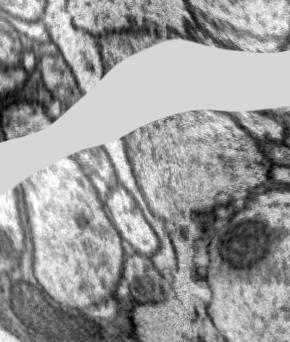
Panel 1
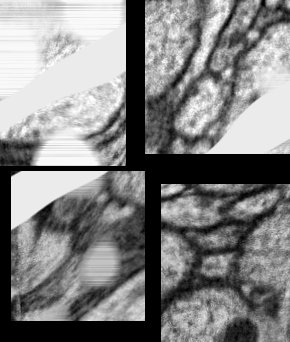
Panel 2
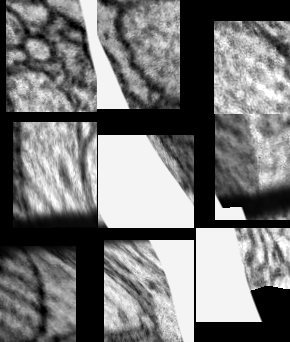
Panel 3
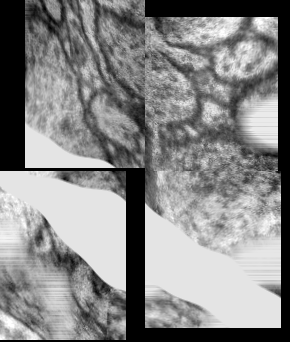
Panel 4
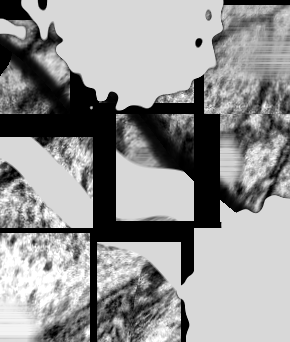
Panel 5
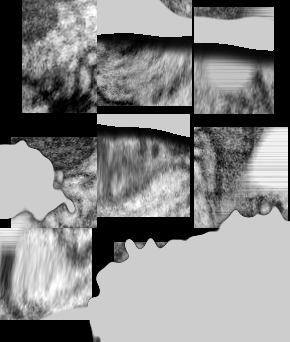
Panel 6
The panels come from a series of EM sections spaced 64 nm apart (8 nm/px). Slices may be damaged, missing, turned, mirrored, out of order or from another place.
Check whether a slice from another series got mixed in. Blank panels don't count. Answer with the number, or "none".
6

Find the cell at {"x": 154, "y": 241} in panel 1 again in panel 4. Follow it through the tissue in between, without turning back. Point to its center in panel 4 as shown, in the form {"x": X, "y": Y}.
{"x": 116, "y": 123}

